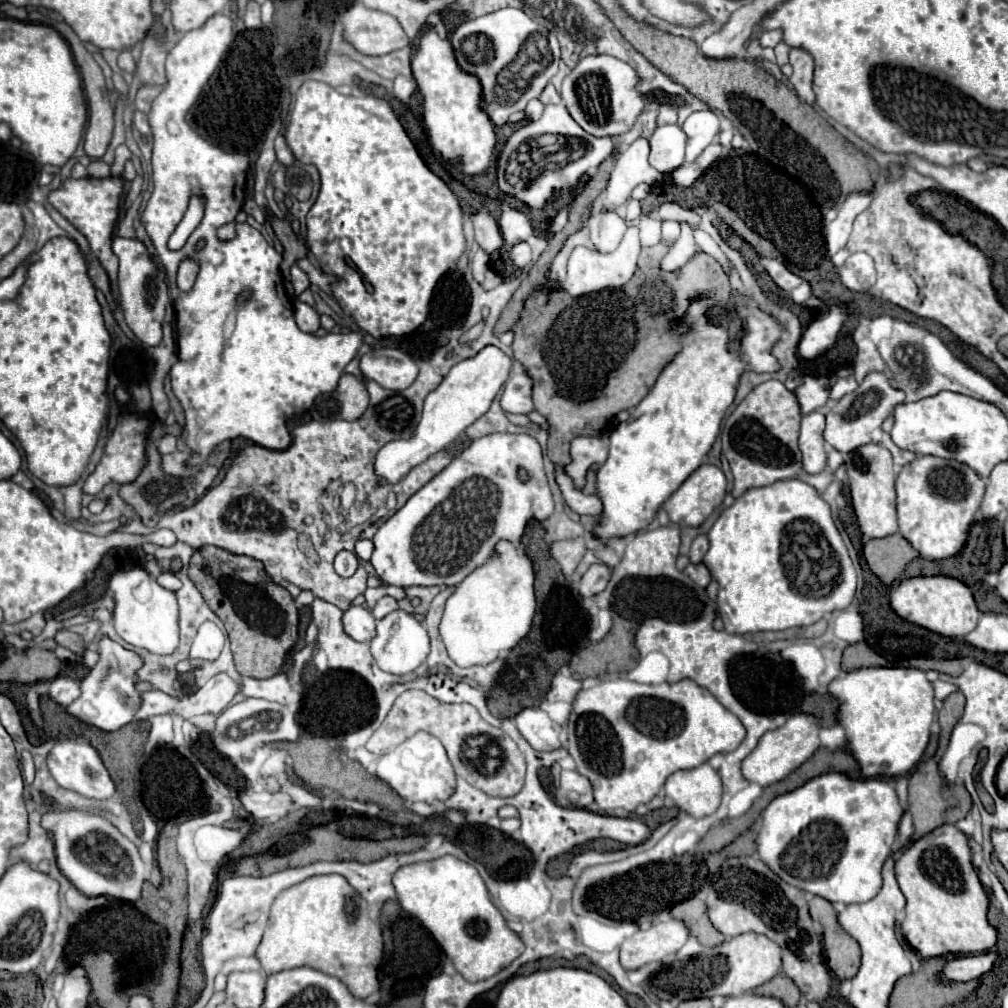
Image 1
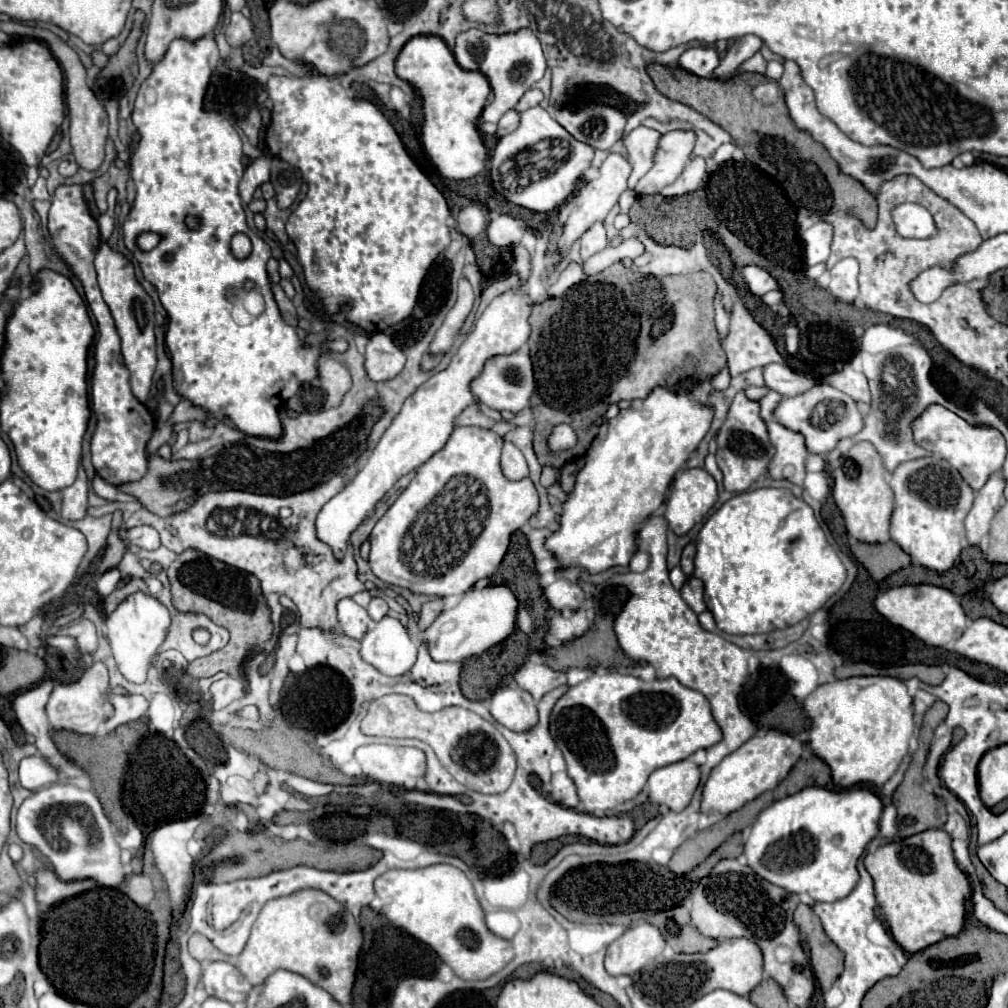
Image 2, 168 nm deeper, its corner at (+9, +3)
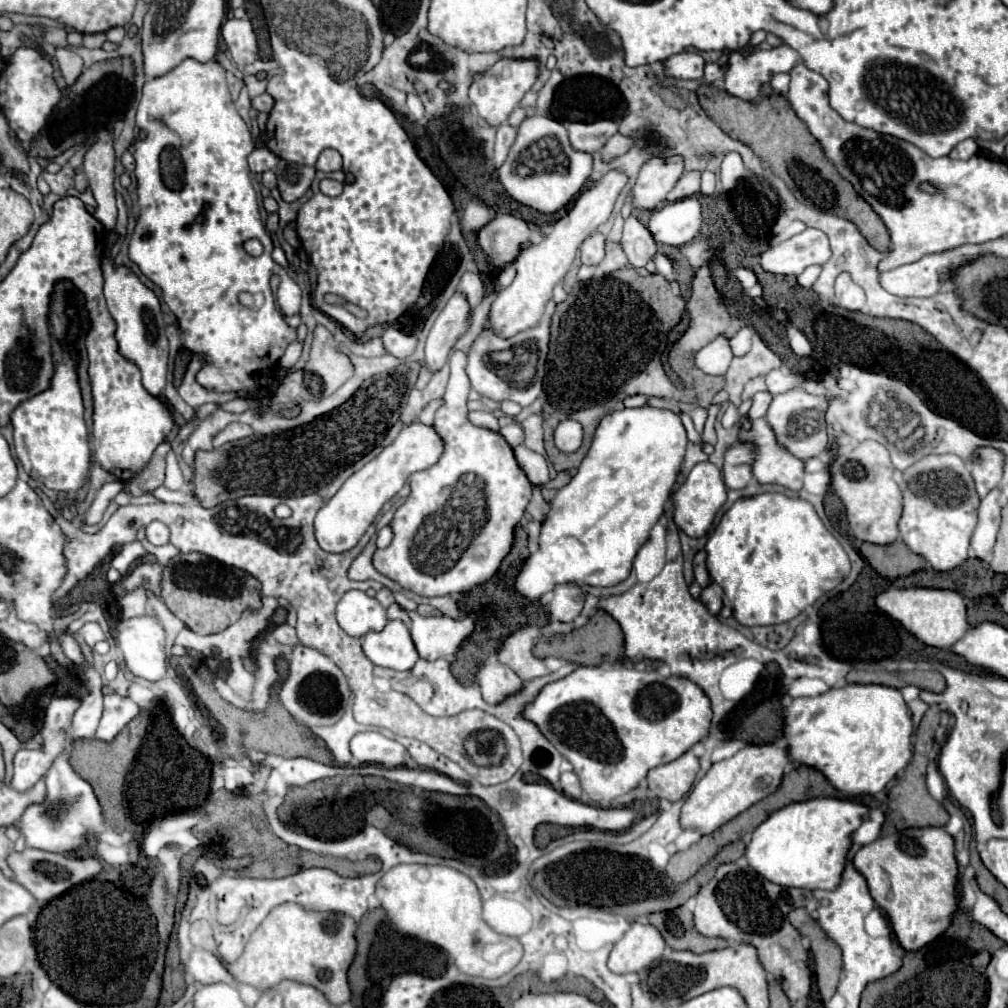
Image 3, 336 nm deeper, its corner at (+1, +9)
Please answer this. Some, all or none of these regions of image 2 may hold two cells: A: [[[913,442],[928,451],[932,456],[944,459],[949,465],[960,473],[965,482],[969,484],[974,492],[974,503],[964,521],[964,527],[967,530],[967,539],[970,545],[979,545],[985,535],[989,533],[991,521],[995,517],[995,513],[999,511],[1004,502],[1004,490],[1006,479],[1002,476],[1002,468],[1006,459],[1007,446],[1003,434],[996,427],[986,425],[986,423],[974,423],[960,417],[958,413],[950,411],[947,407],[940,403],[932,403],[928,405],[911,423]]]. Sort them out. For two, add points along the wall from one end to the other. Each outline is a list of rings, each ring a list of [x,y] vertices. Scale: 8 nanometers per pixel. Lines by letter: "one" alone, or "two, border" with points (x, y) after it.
A: two, border (1000, 472), (994, 472), (984, 485), (974, 492)

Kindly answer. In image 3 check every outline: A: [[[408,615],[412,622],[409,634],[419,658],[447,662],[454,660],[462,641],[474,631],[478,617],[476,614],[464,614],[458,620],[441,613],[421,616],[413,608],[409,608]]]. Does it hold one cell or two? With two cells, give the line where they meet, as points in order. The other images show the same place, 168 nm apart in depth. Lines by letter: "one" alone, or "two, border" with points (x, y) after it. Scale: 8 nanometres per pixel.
A: one

